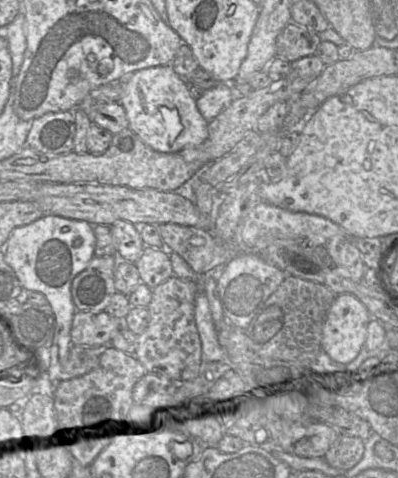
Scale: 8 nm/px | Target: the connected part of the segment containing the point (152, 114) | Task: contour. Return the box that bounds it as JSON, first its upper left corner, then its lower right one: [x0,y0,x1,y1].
[119,65,208,153]

